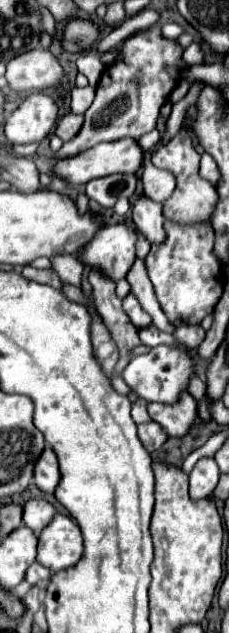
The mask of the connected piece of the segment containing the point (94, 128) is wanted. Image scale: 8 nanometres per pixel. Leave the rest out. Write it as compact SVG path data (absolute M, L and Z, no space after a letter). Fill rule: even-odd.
M160 25L144 29L126 39L124 45L120 47L120 57L104 69L100 83L96 87L96 99L86 109L84 125L80 127L78 135L66 141L60 147L60 151L54 153L52 159L58 163L76 157L78 153L102 141L122 137L140 139L144 133L152 131L156 127L160 107L166 103L172 89L176 87L182 69L186 69L186 63L180 59L180 55L182 47L176 41L164 39L160 33Z

